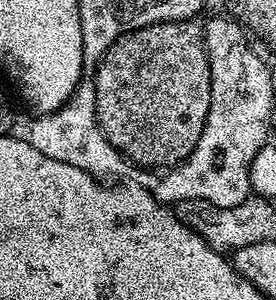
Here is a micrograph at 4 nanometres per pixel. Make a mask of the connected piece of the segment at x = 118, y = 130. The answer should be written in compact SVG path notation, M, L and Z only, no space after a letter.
M176 20L169 28L167 24L151 24L118 37L102 62L96 68L94 87L100 94L100 119L108 136L124 148L129 155L135 156L146 164L170 164L180 160L188 149L194 150L202 130L212 114L210 86L212 79L206 70L184 72L180 64L172 65L172 56L168 53L168 32L172 32L172 48L176 52L188 52L196 40L195 23Z

